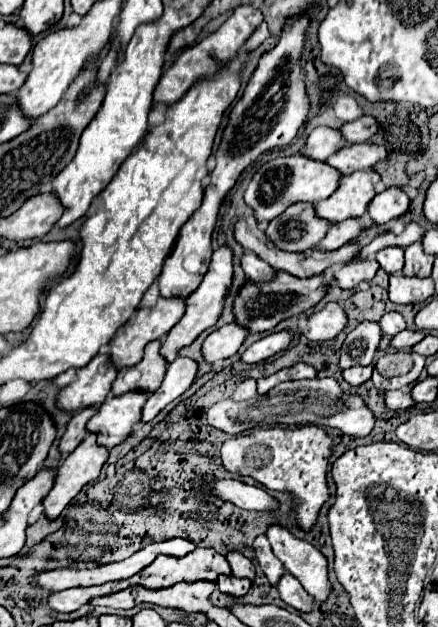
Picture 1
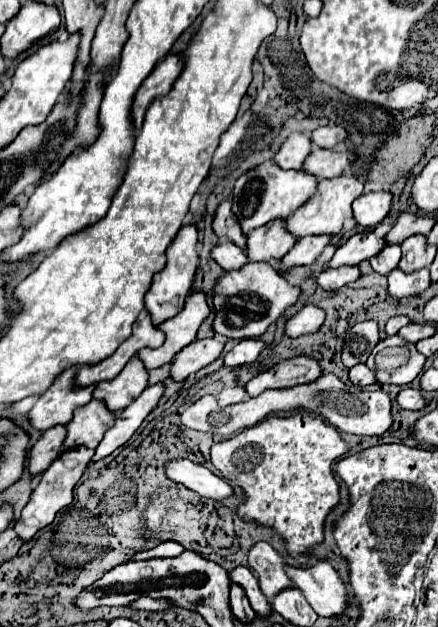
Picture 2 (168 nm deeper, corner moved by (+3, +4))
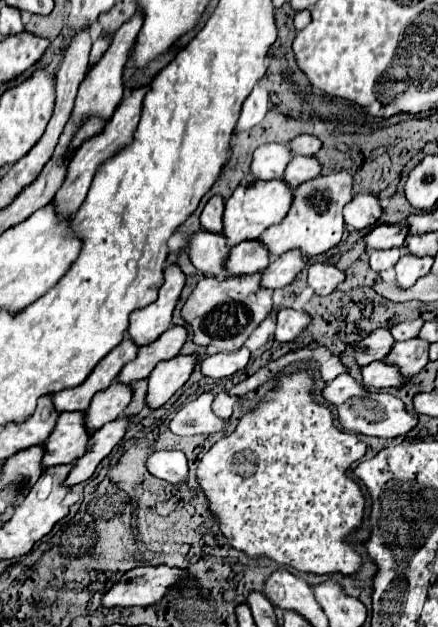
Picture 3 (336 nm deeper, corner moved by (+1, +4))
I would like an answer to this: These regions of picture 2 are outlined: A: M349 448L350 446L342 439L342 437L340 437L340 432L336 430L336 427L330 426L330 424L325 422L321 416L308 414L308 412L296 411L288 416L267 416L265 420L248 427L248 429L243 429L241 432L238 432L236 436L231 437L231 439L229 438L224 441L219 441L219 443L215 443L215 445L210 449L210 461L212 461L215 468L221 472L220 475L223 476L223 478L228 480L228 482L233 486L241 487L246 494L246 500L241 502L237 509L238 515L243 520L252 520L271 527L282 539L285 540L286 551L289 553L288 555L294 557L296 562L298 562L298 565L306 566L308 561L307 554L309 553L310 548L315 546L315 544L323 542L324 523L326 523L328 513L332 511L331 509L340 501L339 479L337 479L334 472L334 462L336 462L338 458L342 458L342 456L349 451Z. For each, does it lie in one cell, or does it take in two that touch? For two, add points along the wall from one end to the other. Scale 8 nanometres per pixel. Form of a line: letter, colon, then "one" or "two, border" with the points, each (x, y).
A: one

